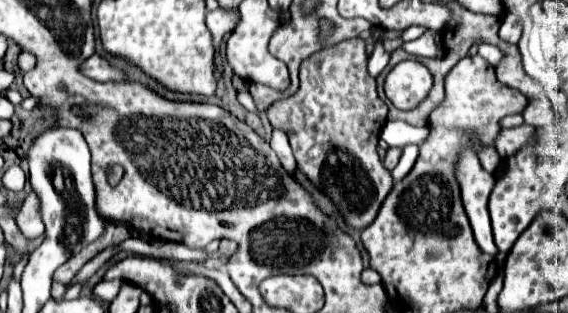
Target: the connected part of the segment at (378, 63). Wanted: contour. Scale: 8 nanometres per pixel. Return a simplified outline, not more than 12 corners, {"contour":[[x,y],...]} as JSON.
{"contour":[[384,40],[375,45],[369,57],[369,75],[387,67],[391,55],[383,49]]}

